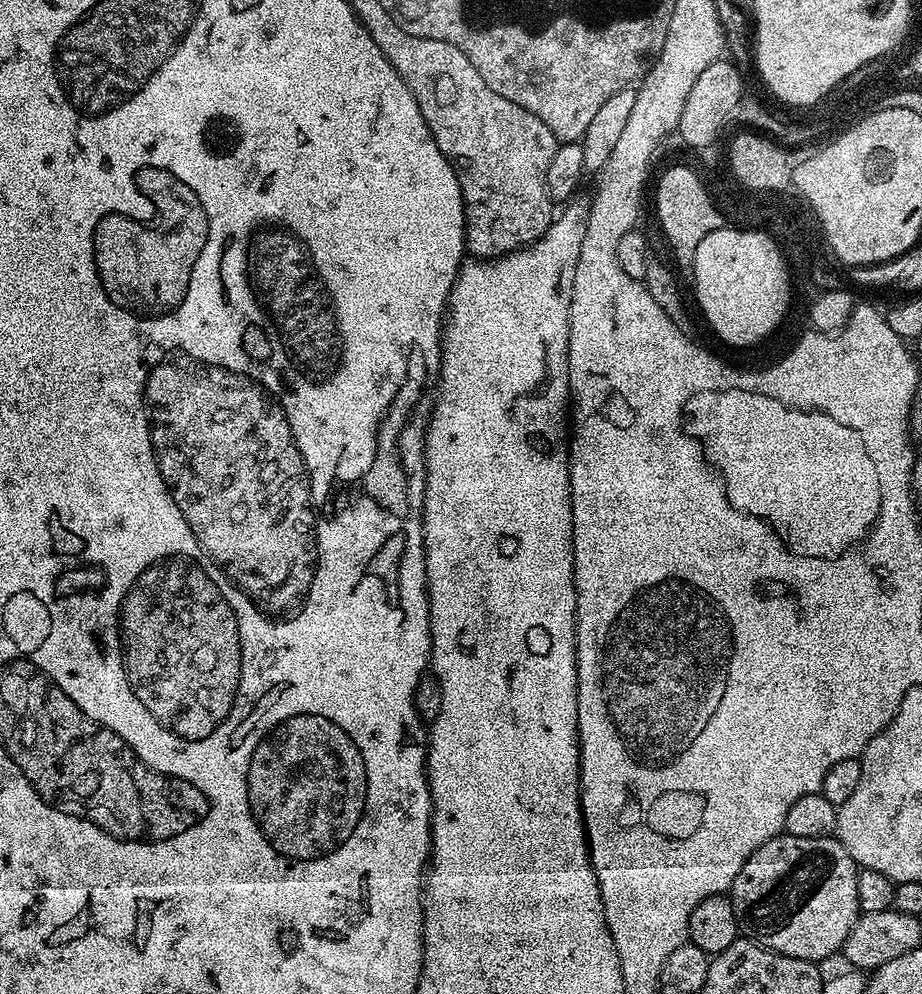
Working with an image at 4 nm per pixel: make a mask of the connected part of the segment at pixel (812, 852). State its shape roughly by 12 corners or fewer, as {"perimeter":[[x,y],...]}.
{"perimeter":[[781,834],[738,870],[736,927],[821,962],[860,915],[839,839]]}

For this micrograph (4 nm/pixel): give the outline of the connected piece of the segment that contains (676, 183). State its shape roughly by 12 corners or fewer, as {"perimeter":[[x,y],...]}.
{"perimeter":[[666,169],[656,220],[691,269],[706,234],[725,227],[694,169]]}

